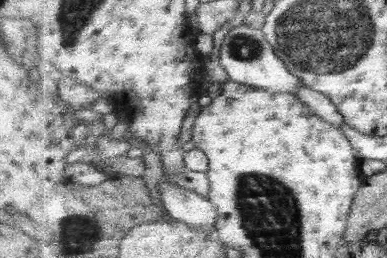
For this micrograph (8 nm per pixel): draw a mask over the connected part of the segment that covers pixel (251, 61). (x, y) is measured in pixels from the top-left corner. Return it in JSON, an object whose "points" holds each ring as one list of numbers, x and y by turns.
{"points":[[246,23,234,27,225,37,220,50,222,65,228,69,232,80,248,84,268,91,296,94,305,87,304,80,293,74,288,64,280,58,267,35,260,27,252,27]]}

